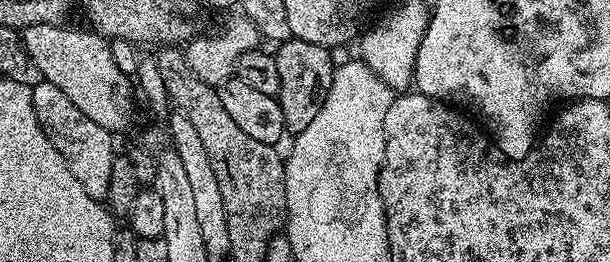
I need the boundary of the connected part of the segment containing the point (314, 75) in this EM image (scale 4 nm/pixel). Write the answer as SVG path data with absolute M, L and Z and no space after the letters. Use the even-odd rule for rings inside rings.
M289 39L275 46L274 56L278 63L278 83L280 84L279 103L285 130L295 135L306 131L306 126L318 115L318 107L330 91L332 76L336 70L333 54L318 43L306 43Z

